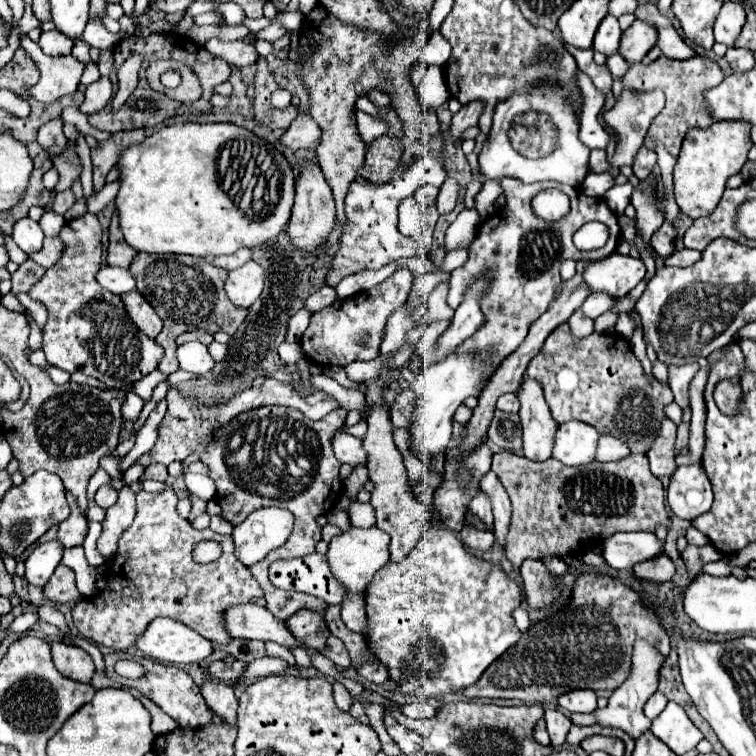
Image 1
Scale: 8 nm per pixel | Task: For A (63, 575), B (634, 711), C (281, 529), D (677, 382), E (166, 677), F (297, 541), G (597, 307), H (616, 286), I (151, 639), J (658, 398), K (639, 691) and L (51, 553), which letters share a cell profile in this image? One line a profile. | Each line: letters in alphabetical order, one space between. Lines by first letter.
A
B K
C
D
E
F
G
H
I
J
L

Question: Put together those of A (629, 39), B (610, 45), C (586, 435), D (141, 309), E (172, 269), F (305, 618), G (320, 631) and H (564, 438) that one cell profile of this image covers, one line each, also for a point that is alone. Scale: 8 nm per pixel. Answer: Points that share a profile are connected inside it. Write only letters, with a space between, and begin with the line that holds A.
A
B
C H
D
E
F G

